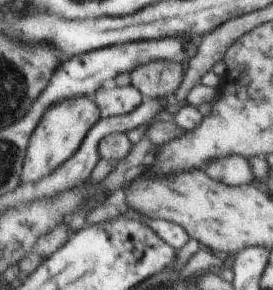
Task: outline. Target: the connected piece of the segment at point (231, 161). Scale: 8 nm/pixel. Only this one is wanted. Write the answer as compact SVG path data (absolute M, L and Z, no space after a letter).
M239 154L235 156L227 156L227 158L217 158L209 164L207 168L211 178L223 180L231 186L243 186L243 184L251 184L255 180L255 172L251 162Z

